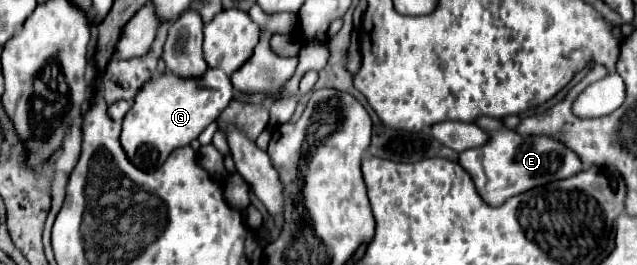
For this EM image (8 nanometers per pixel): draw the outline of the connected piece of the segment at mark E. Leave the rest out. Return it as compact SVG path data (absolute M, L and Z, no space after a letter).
M479 117L475 119L475 123L485 131L491 131L495 139L491 139L487 147L477 147L475 151L463 151L459 155L459 165L471 175L477 193L491 207L501 207L507 199L521 195L533 187L573 177L583 167L581 159L555 139L543 139L543 137L523 139L521 135L515 135L515 131L507 129L499 119L493 117Z

